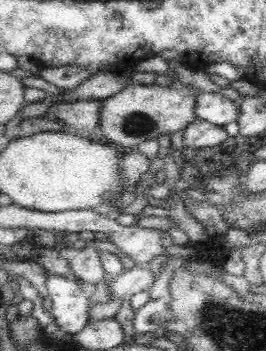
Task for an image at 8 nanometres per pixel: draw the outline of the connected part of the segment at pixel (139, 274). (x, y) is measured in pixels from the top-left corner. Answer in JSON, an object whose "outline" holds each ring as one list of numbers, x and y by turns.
{"outline":[[134,266,123,270,120,275,110,279,108,294,109,299,126,298,136,295,142,291,150,291,155,283,154,273,147,266]]}

